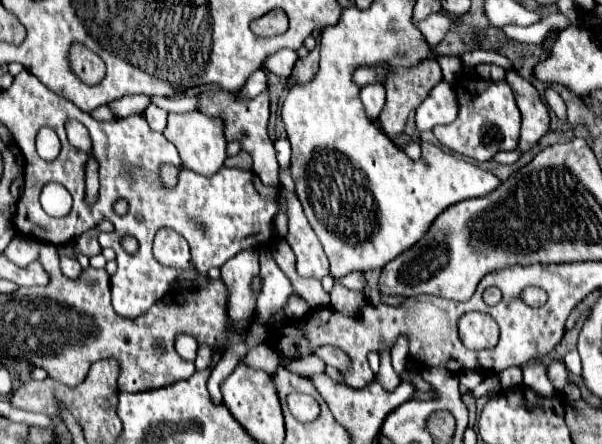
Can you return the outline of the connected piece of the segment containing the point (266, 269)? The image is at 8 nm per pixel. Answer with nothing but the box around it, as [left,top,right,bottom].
[256,250,296,322]

